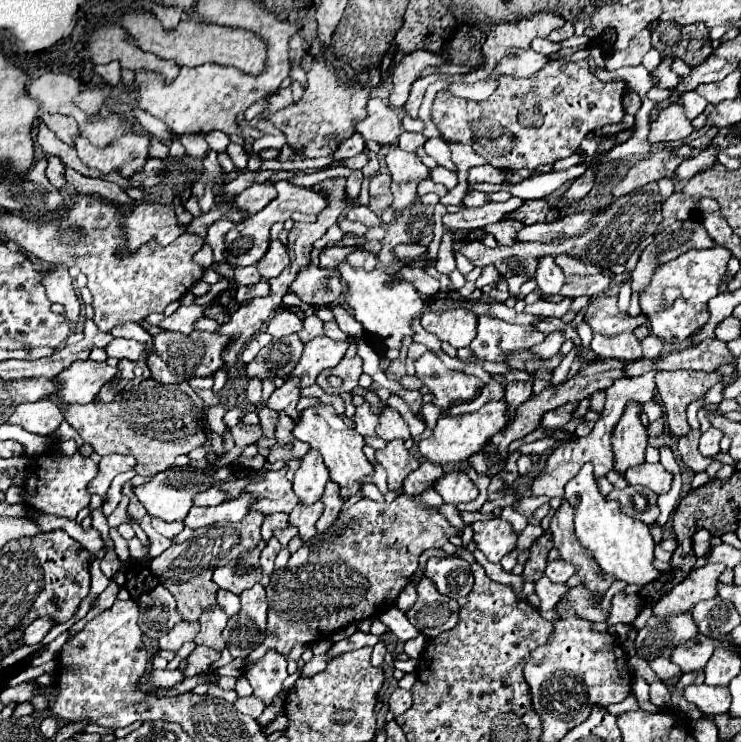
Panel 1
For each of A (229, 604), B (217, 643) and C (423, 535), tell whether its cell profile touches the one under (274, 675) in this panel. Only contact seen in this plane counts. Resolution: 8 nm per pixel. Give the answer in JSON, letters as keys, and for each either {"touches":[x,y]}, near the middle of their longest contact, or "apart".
{"A":"apart","B":"apart","C":{"touches":[265,653]}}

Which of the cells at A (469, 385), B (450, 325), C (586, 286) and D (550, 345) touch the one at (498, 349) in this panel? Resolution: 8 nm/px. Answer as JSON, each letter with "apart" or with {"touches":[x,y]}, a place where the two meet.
{"A":"apart","B":{"touches":[476,332]},"C":"apart","D":{"touches":[535,345]}}

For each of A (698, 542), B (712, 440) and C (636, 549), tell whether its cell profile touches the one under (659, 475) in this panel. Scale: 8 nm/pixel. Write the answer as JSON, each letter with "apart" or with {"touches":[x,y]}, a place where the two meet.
{"A":"apart","B":"apart","C":"apart"}

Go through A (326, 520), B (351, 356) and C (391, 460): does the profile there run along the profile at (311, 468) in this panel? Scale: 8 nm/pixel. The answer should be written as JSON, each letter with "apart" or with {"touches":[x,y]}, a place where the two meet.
{"A":{"touches":[323,489]},"B":"apart","C":"apart"}

